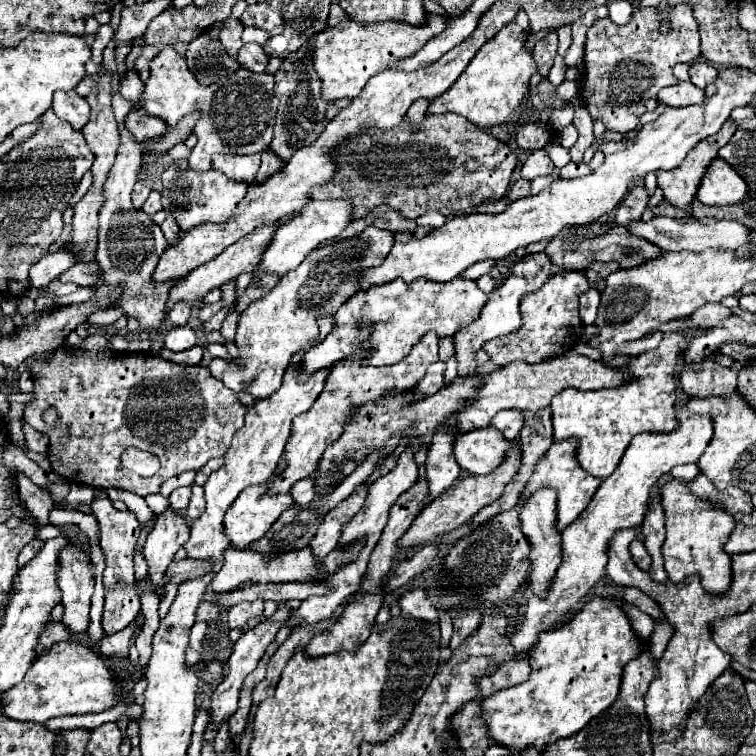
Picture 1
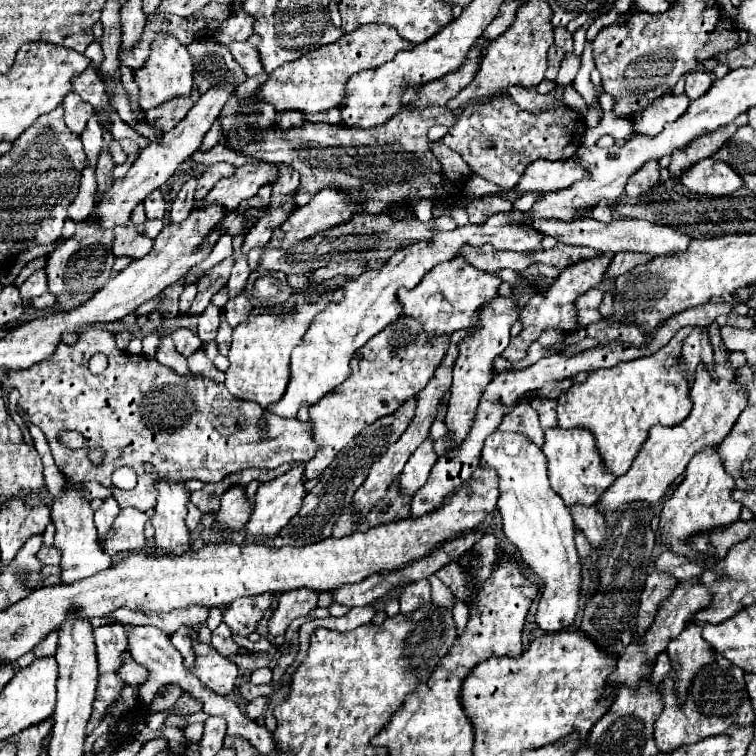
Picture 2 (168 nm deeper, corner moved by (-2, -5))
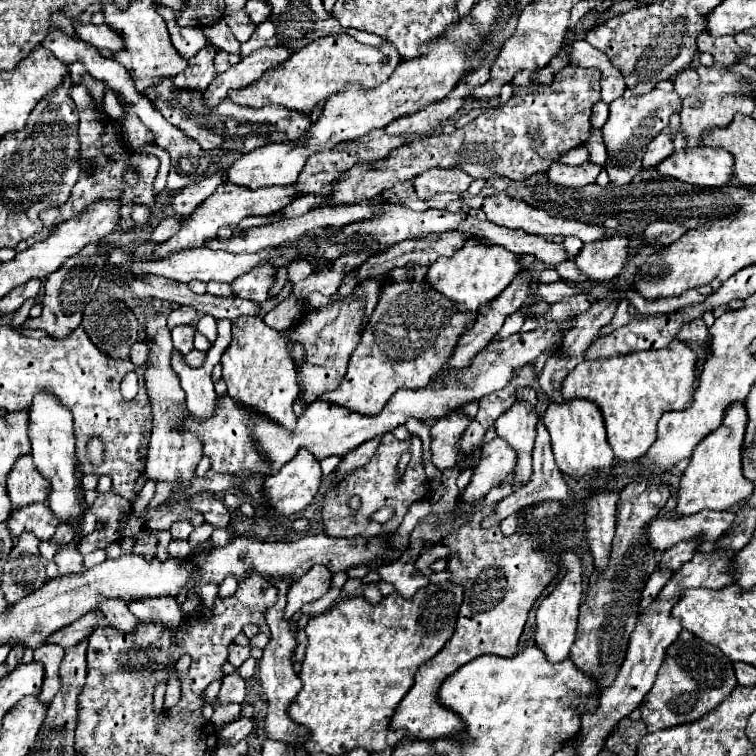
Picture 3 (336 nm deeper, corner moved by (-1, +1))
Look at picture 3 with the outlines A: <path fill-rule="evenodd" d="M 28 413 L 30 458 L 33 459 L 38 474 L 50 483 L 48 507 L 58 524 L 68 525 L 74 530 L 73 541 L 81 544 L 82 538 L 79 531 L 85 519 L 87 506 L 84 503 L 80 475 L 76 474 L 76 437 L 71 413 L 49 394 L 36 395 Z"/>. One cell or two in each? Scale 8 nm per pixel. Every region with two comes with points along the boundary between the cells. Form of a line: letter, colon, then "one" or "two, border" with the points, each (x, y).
A: one

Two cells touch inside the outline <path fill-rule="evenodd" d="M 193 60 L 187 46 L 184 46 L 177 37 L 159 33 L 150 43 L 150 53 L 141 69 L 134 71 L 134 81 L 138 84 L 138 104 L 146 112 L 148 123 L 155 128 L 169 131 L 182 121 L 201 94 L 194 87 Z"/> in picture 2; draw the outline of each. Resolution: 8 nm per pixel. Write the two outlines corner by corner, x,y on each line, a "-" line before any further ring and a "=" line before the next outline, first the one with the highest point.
159,33
150,43
150,53
141,69
134,71
134,81
138,84
138,104
144,112
157,108
173,99
184,99
191,94
194,88
193,60
187,46
184,46
177,37
=
194,87
191,94
184,99
173,99
157,105
157,108
146,111
148,123
155,125
155,128
162,128
163,132
169,131
186,117
189,109
197,103
200,96
199,90

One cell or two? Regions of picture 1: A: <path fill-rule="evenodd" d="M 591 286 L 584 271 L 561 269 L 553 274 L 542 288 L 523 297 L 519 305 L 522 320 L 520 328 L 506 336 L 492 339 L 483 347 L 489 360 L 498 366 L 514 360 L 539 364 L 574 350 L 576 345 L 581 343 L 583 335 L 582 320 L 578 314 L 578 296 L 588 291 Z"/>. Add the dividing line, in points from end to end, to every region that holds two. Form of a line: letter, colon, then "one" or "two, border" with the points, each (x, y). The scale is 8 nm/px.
A: one

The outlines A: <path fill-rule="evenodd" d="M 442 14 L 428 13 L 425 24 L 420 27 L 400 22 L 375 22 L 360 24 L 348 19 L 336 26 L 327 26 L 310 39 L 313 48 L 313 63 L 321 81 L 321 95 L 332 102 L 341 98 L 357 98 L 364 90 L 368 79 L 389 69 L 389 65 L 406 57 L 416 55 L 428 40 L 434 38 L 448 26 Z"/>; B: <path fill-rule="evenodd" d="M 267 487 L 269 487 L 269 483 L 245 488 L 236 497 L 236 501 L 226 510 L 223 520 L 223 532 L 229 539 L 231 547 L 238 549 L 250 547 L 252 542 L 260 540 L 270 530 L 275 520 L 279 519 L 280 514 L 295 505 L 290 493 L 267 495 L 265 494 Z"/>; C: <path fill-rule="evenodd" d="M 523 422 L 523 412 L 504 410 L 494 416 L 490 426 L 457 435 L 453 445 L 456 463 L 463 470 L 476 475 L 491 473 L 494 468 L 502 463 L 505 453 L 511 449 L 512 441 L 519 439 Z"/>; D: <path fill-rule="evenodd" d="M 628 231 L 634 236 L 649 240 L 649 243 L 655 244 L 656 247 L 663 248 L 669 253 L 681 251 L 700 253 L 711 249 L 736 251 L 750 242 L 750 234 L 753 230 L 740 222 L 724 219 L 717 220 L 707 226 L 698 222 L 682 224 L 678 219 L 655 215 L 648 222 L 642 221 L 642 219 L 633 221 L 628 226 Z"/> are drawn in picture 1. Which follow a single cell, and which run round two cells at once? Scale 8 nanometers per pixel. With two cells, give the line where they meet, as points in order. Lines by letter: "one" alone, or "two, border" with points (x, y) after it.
A: one
B: one
C: two, border (490, 425), (494, 426), (511, 442)
D: one

